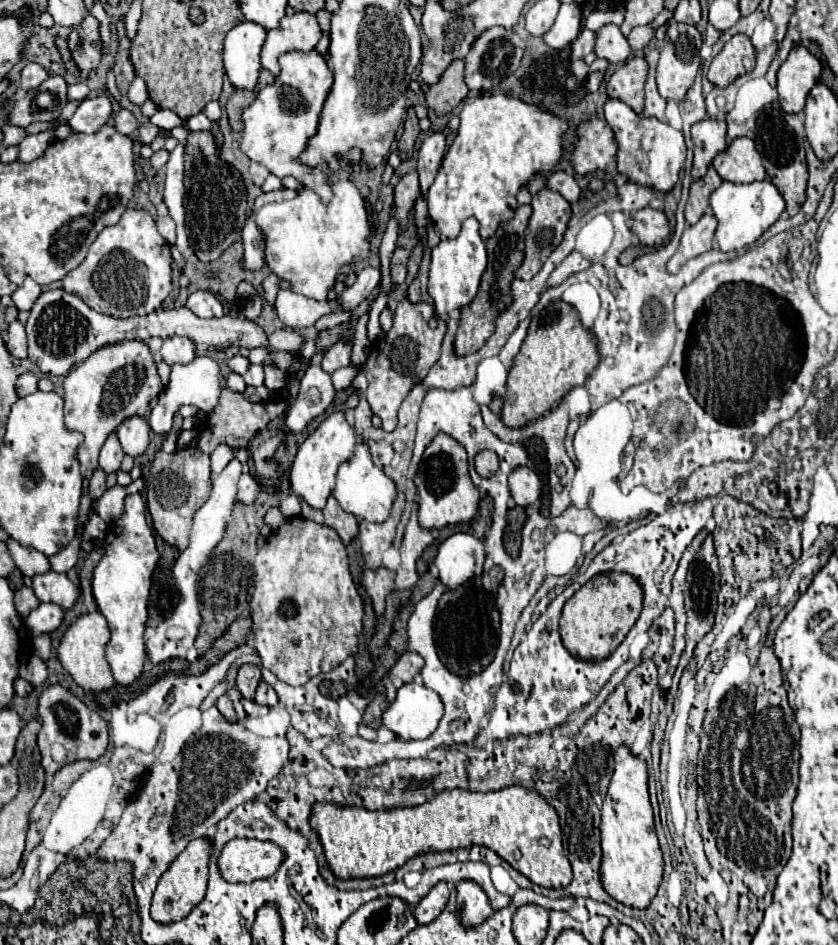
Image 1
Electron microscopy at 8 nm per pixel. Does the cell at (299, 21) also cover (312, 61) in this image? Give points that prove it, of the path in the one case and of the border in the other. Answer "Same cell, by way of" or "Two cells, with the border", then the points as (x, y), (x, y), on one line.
Two cells, with the border (275, 75), (278, 75), (280, 73), (280, 65), (278, 62), (278, 58), (282, 54), (291, 51), (309, 52), (310, 50), (314, 49)

